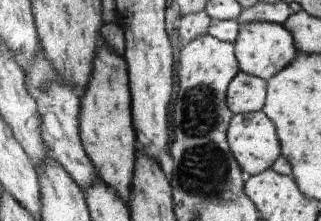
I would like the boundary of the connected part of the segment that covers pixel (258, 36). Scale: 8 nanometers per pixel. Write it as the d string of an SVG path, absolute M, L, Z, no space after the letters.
M249 22L239 25L236 40L233 42L239 70L267 81L279 73L297 55L292 34L284 25L273 22Z

